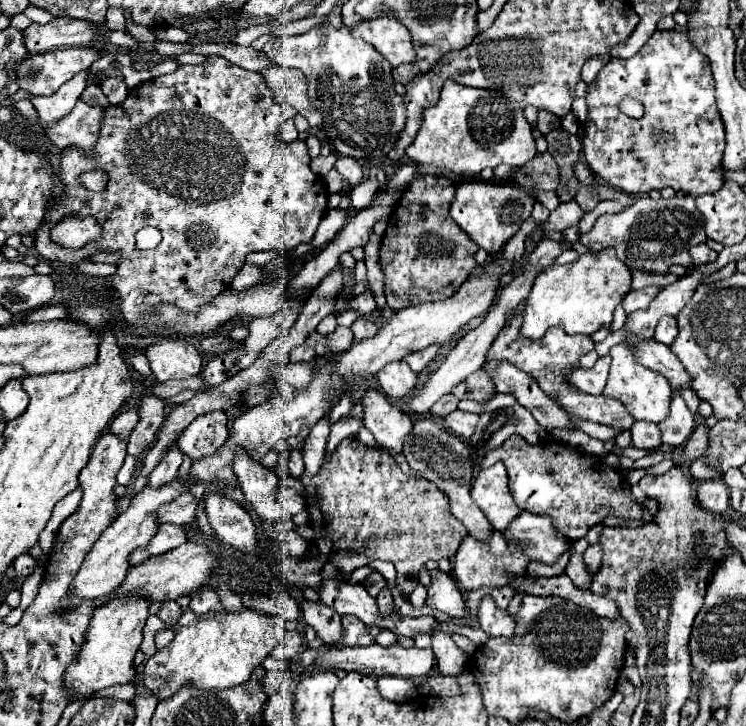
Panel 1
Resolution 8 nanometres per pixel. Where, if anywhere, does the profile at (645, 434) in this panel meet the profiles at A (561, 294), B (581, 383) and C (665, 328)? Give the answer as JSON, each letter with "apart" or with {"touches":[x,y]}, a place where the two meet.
{"A":"apart","B":"apart","C":"apart"}

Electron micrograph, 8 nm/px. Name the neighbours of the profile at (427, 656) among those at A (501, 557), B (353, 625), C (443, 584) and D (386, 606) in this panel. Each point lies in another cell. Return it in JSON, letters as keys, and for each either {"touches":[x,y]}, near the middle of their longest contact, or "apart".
{"A":"apart","B":{"touches":[353,645]},"C":"apart","D":"apart"}

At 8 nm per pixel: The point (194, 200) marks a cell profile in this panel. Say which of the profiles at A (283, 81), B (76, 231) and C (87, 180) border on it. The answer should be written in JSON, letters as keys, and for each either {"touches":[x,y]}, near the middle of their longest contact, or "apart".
{"A":{"touches":[275,93]},"B":{"touches":[78,218]},"C":{"touches":[91,190]}}

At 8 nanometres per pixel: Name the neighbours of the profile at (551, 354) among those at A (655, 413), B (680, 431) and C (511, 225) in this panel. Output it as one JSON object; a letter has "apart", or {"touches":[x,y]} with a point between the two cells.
{"A":{"touches":[621,405]},"B":"apart","C":"apart"}

